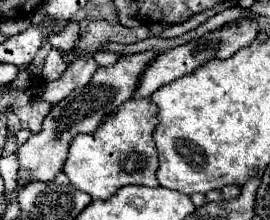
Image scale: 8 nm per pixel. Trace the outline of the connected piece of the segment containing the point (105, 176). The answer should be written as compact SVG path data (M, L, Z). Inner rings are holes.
M148 98L126 100L116 114L106 118L96 132L80 134L72 140L68 160L64 164L64 174L70 184L82 192L88 192L94 200L108 200L118 188L128 184L158 186L156 168L158 154L152 140L152 130L156 126L156 104Z

